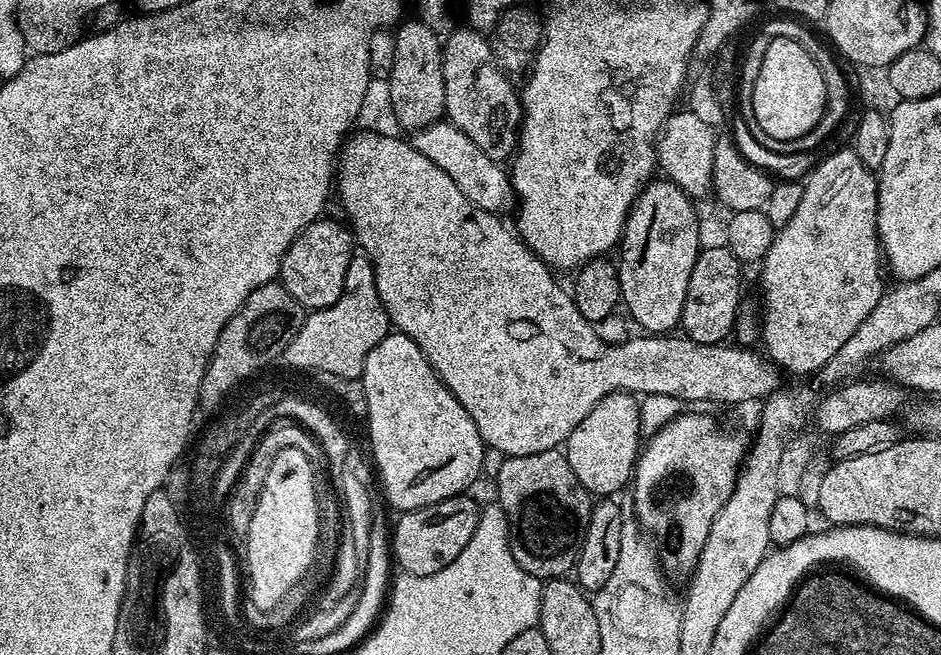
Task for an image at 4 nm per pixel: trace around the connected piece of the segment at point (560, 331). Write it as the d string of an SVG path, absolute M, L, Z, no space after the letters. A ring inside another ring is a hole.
M357 131L355 134L349 135L347 139L343 141L340 149L340 155L338 157L338 175L334 180L334 188L338 193L340 191L340 204L344 207L344 212L348 215L347 223L350 225L350 231L354 237L355 243L358 245L359 251L363 255L368 256L372 260L374 266L374 274L376 275L376 285L378 286L378 298L382 298L382 306L386 310L388 315L389 325L395 331L406 334L406 338L413 340L418 346L418 350L422 350L422 354L426 354L426 362L430 362L430 366L438 374L438 378L443 382L450 390L450 394L454 394L454 398L458 398L458 402L462 402L462 410L466 410L466 414L470 414L470 418L474 418L474 426L478 426L478 434L483 438L485 445L489 449L492 448L496 452L501 452L501 457L507 458L510 456L521 456L522 454L538 454L542 450L550 450L551 448L560 448L561 445L567 441L568 436L574 430L574 426L578 426L578 422L582 422L582 418L586 418L586 414L590 414L590 410L594 410L594 406L598 402L602 402L602 398L606 398L606 394L611 392L631 392L633 394L639 394L641 397L646 396L669 396L670 398L678 398L681 402L688 402L688 400L705 400L708 404L748 404L751 400L757 400L757 402L763 402L768 399L769 396L774 392L781 391L782 384L780 384L780 376L782 377L781 369L777 368L771 360L768 359L767 355L761 354L759 351L751 352L751 347L748 346L735 346L731 348L731 343L725 342L723 344L699 344L693 340L688 339L683 334L648 334L633 338L629 338L624 341L623 344L607 344L605 340L600 340L594 325L589 322L586 318L582 318L582 314L578 314L578 306L572 300L572 293L567 287L564 288L555 280L553 269L549 265L545 264L539 256L534 255L527 244L520 239L519 235L511 227L508 228L503 224L501 217L495 212L487 212L484 209L480 209L470 202L469 198L466 198L462 191L458 190L458 186L455 185L450 175L446 174L445 170L442 170L442 166L436 166L434 162L430 162L426 158L425 154L420 153L412 142L402 140L399 135L386 137L380 136L377 133L368 131Z

